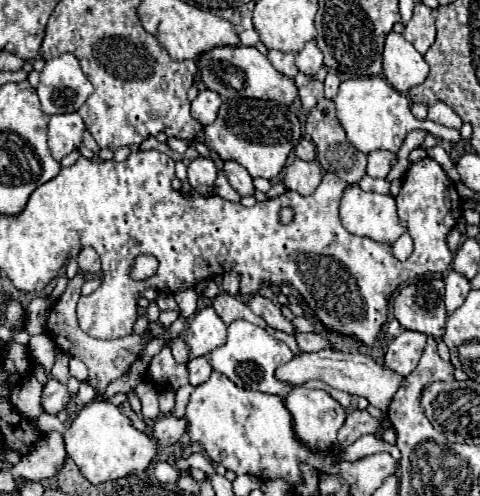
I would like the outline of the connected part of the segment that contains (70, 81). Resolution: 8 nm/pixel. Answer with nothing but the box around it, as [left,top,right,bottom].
[38,54,92,114]

